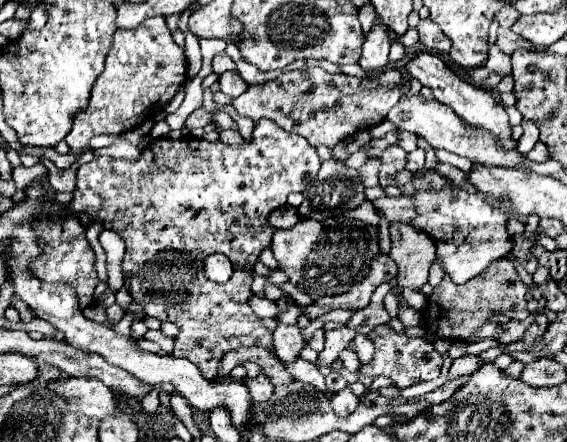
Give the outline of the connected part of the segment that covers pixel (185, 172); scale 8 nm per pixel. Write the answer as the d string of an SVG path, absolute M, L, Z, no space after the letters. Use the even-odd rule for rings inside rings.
M259 120L255 124L255 134L249 142L241 142L241 144L223 144L223 142L207 142L203 138L155 138L149 142L147 148L143 148L141 156L137 160L125 160L125 158L109 158L109 156L95 156L91 162L79 166L79 174L77 174L77 190L73 192L73 200L71 204L65 206L65 214L87 214L91 220L95 222L101 222L103 226L107 228L113 228L119 236L123 236L125 244L127 244L127 252L125 252L125 260L123 260L123 272L125 272L125 286L129 288L129 294L131 296L145 296L145 314L147 316L153 316L161 322L173 322L181 328L179 336L175 338L175 350L173 350L173 356L177 358L189 358L193 364L197 364L201 370L203 370L203 376L207 380L223 380L219 378L219 364L221 364L221 358L225 352L231 352L235 348L241 348L241 346L263 346L263 348L269 348L273 344L273 336L271 336L271 330L265 328L261 324L261 320L255 316L255 312L251 310L251 304L249 304L249 298L253 296L251 292L251 284L253 284L253 276L255 276L255 262L259 260L259 254L271 246L271 238L273 238L273 232L275 228L269 224L269 214L283 206L287 202L287 196L291 192L303 192L307 188L307 184L315 178L315 174L319 172L319 154L313 146L309 146L309 142L303 138L303 136L297 136L297 134L291 134L291 132L285 132L283 128L277 128L277 124L273 124L271 120ZM215 252L221 252L225 254L231 264L233 264L233 276L225 282L225 284L217 284L217 282L211 282L209 278L205 278L205 272L203 272L203 260L209 256L209 254L215 254Z

